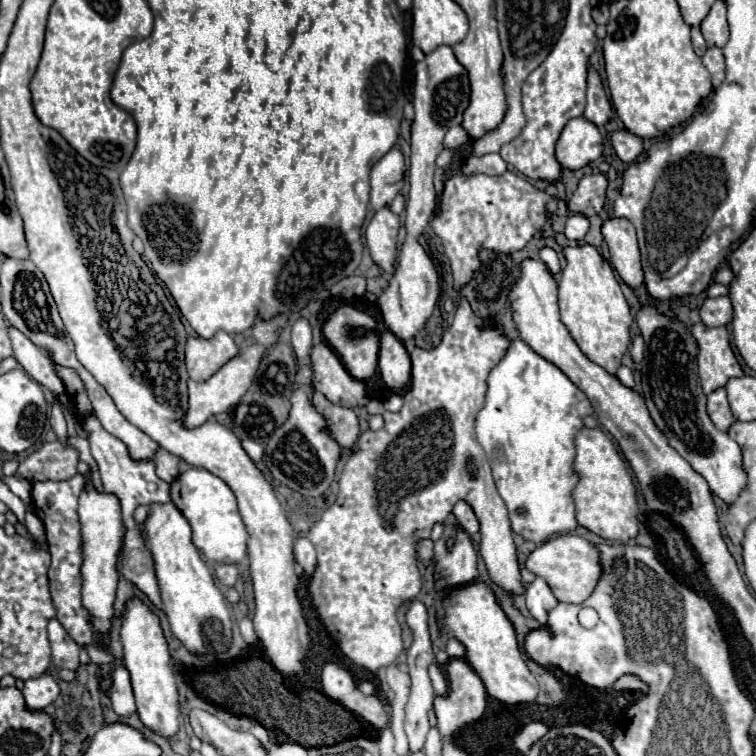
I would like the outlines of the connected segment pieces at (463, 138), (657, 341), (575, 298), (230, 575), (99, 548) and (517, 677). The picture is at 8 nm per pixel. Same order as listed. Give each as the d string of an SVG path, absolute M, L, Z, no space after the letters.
M462 126L450 128L450 130L446 132L446 136L444 136L444 146L450 148L450 150L462 146L464 142L468 142L468 134L466 134L466 130L464 130Z
M646 306L636 316L638 328L646 342L642 358L642 392L654 424L664 432L668 444L708 482L714 496L728 506L744 490L746 472L742 466L740 446L720 432L706 414L706 396L698 384L696 354L698 346L692 332L678 320L670 320Z
M564 246L568 266L558 280L558 304L562 324L568 328L580 350L606 372L616 374L630 344L632 314L616 282L610 264L594 246Z
M220 564L220 566L216 568L216 576L218 576L218 580L220 580L224 586L234 586L234 584L236 584L236 578L238 578L238 568L236 568L236 566Z
M90 484L88 490L82 492L80 496L80 506L78 506L78 516L82 522L82 550L84 550L84 564L82 564L82 602L92 614L94 622L94 632L98 638L108 644L108 630L112 626L114 618L114 598L116 598L116 586L118 586L118 552L124 542L124 524L122 524L122 514L120 514L120 502L112 494L100 494L94 490Z
M476 582L450 592L450 596L442 600L442 608L446 630L466 646L466 660L484 682L486 692L504 704L534 702L538 696L538 682L520 656L514 626L496 604L494 592L488 586Z

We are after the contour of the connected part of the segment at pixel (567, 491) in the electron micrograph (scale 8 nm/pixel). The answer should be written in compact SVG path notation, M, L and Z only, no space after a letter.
M520 338L510 344L500 364L490 372L486 404L476 418L476 436L492 466L494 482L508 508L512 530L522 538L542 544L554 534L578 528L576 506L572 500L572 490L578 482L572 468L576 456L574 436L580 428L584 428L584 418L592 412L594 408L584 392L580 392L580 388L576 388L576 384L568 380L560 368L536 354Z

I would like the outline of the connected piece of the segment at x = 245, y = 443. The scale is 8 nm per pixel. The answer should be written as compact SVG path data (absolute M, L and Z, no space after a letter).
M242 440L242 448L246 450L246 454L248 454L254 462L258 462L258 460L262 458L262 454L264 454L264 448L262 448L258 442L254 442L254 440Z

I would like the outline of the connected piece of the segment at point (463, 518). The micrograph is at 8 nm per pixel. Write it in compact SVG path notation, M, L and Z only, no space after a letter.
M458 502L452 512L454 512L454 516L456 516L456 522L458 522L470 536L478 532L478 528L480 528L480 526L478 526L478 520L476 520L472 508L470 508L466 502Z

